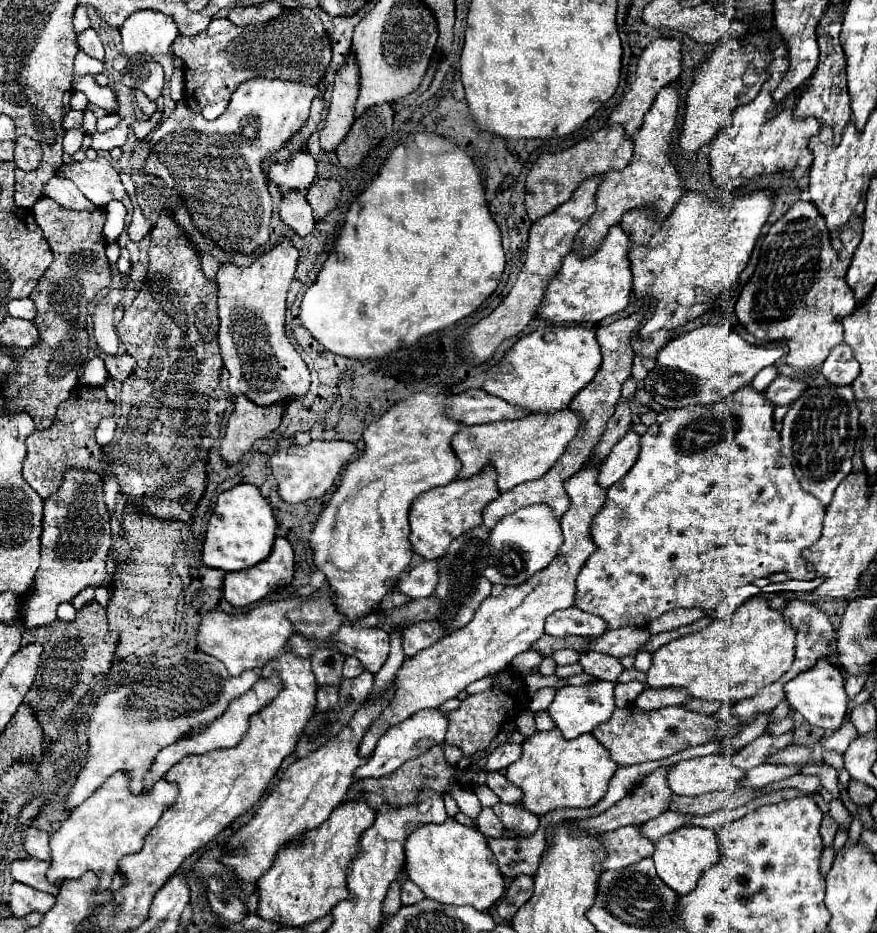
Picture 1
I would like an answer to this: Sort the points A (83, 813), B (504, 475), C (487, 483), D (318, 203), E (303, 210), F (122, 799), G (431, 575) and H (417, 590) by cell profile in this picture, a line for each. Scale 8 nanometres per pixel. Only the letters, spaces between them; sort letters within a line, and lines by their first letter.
A F
B
C
D
E
G H

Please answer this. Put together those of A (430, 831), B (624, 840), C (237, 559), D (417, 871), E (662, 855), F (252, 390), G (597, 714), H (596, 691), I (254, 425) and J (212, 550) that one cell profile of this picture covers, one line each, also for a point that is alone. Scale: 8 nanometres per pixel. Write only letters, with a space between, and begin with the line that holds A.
A D
B
C J
E
F
G H
I

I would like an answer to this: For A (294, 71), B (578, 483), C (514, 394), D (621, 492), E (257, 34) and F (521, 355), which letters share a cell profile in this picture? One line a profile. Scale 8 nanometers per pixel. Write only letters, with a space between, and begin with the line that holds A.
A E
B
C F
D

